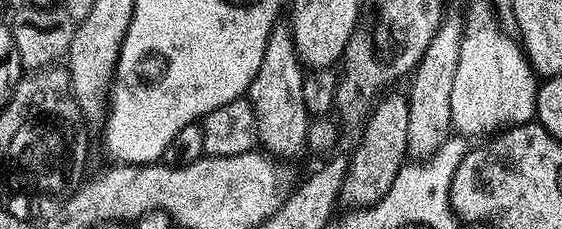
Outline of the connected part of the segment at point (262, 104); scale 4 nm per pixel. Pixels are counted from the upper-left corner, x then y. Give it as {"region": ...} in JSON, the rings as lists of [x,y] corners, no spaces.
{"region":[[[288,24],[274,25],[267,39],[267,51],[263,51],[263,63],[255,71],[247,98],[257,121],[256,140],[263,146],[264,152],[277,159],[293,157],[305,149],[305,136],[311,120],[307,107],[303,103],[303,79],[306,70],[295,51],[293,30]]]}

